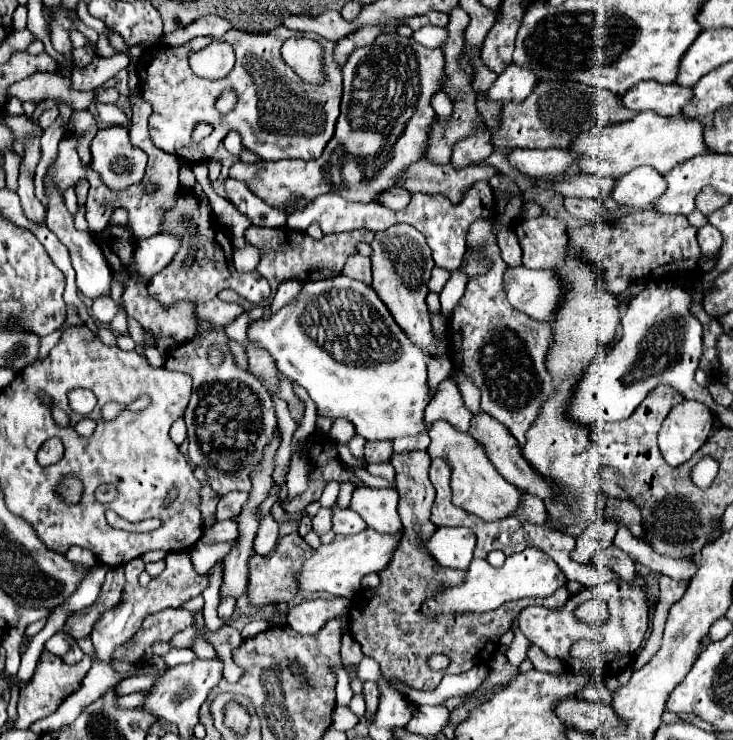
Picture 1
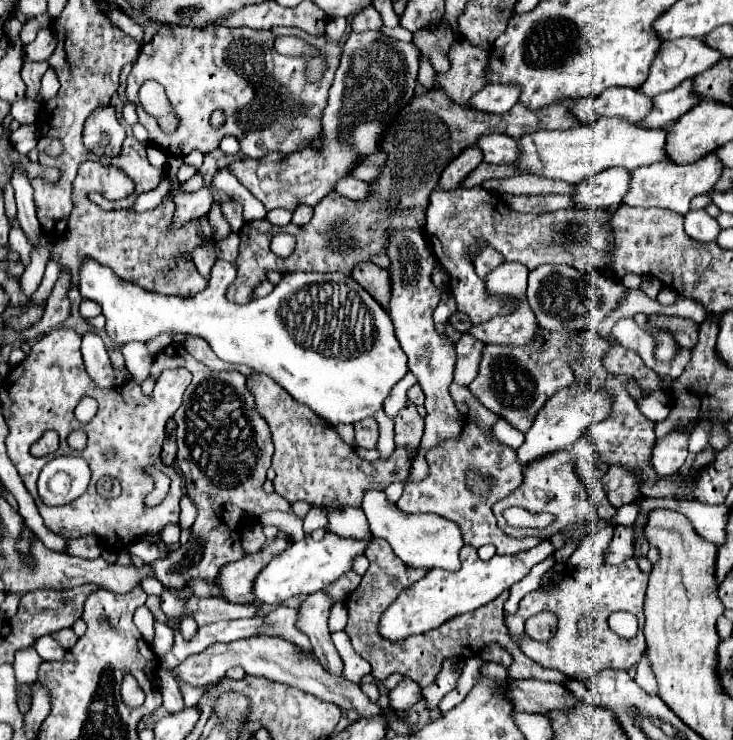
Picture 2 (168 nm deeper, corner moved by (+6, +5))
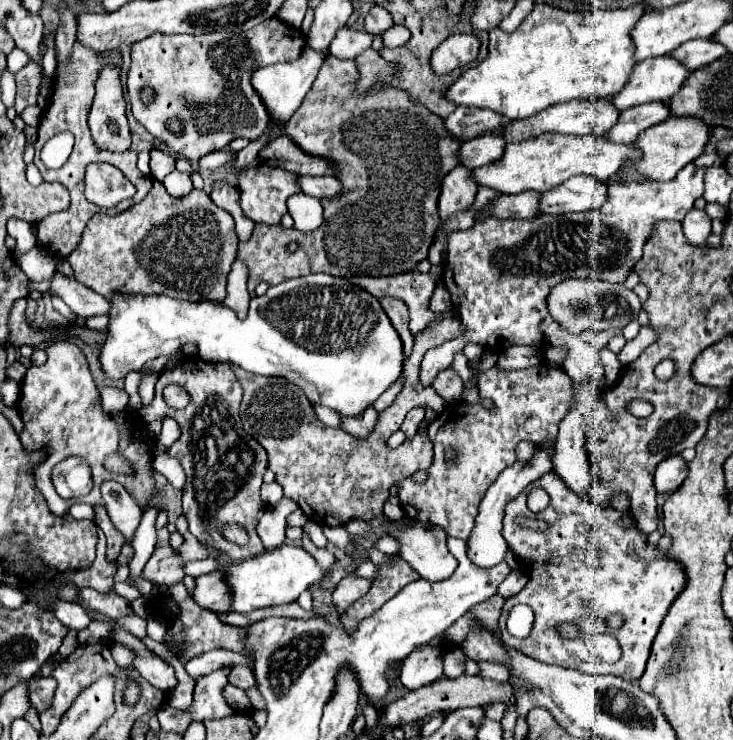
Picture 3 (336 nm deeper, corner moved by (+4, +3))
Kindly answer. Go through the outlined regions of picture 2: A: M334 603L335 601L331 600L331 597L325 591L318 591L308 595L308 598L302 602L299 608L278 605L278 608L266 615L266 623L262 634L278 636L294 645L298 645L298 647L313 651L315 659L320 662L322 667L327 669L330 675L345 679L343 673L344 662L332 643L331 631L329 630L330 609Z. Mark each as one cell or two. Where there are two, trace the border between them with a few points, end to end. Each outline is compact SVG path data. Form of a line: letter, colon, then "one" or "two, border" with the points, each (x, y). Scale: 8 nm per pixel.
A: two, border (299, 608), (296, 624), (307, 635), (311, 646), (310, 649)

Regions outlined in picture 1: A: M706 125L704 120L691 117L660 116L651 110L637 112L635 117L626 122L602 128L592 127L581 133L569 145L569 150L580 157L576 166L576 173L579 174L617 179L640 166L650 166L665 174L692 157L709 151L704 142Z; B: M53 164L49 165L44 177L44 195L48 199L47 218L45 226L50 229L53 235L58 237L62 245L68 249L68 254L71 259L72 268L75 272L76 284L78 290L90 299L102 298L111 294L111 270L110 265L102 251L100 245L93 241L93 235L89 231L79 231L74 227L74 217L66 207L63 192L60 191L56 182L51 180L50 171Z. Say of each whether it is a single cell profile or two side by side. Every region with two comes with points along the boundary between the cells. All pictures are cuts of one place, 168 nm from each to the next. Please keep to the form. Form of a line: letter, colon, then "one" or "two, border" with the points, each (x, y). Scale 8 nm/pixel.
A: one
B: one

